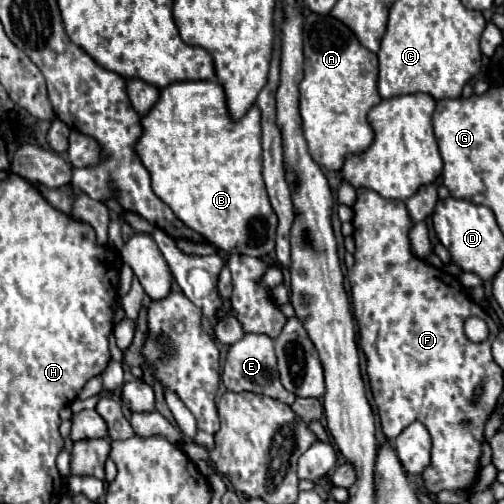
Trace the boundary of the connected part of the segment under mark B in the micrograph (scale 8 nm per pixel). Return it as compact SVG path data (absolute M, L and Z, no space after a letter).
M184 80L160 90L156 104L140 118L142 136L136 142L136 154L150 172L154 194L164 200L172 212L206 242L222 254L240 254L264 258L274 250L276 214L270 206L262 180L262 146L260 146L260 114L252 106L240 120L230 120L222 86L212 80Z

